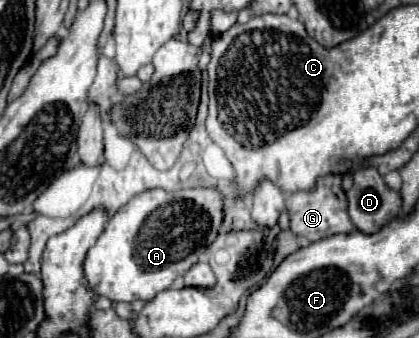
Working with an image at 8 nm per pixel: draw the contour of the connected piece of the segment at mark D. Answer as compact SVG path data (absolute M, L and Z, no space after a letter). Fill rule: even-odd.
M357 169L353 173L353 187L347 193L349 217L357 231L369 235L377 233L385 223L401 211L401 197L389 189L377 169Z

